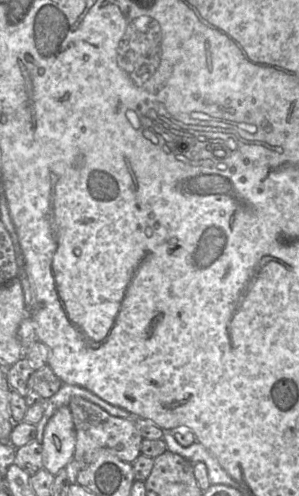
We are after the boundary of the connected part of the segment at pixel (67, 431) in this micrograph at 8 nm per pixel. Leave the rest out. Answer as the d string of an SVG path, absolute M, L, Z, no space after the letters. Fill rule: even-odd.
M67 406L52 415L44 428L43 469L56 475L73 460L76 436L73 417Z

